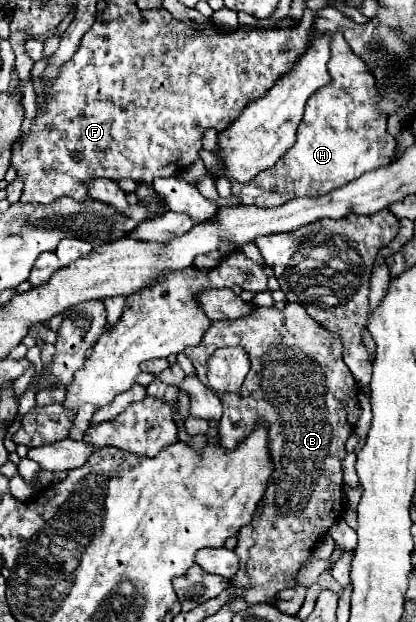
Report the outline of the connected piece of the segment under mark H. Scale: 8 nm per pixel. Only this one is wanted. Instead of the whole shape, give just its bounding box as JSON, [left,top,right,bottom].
[232,32,396,208]

